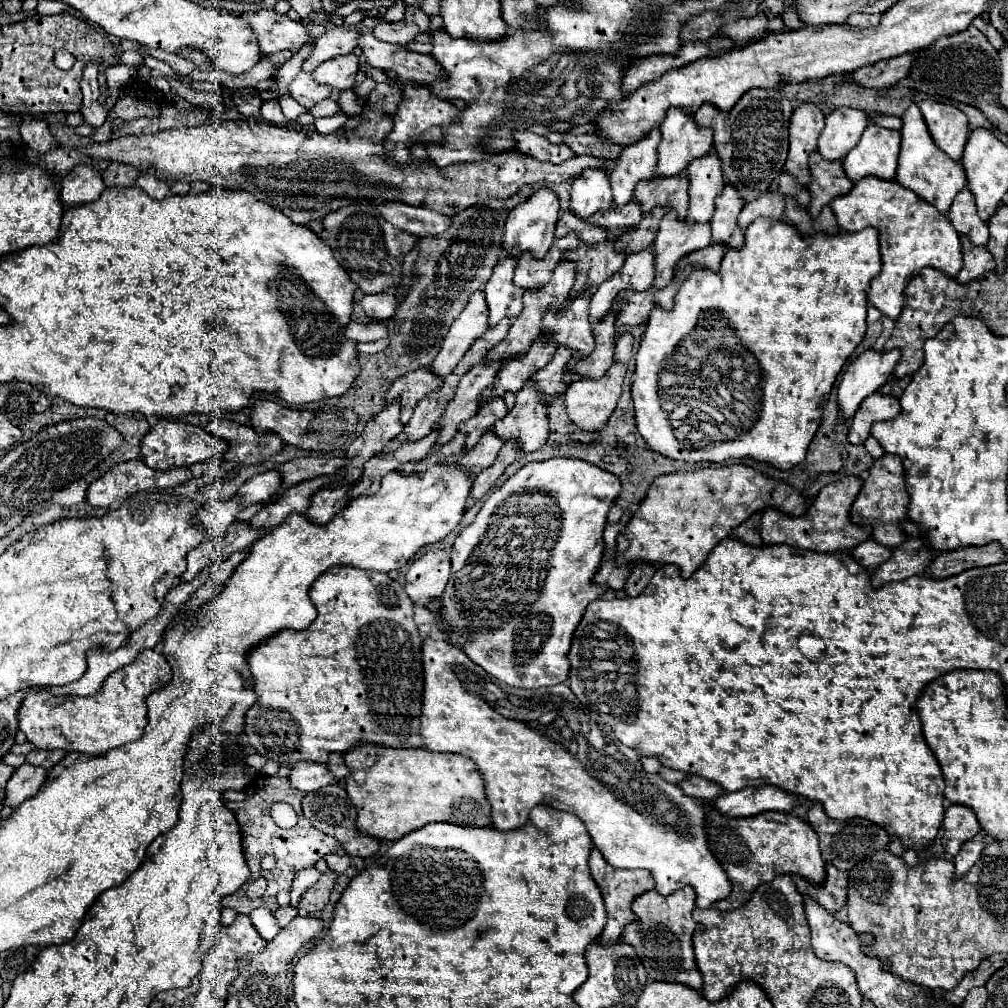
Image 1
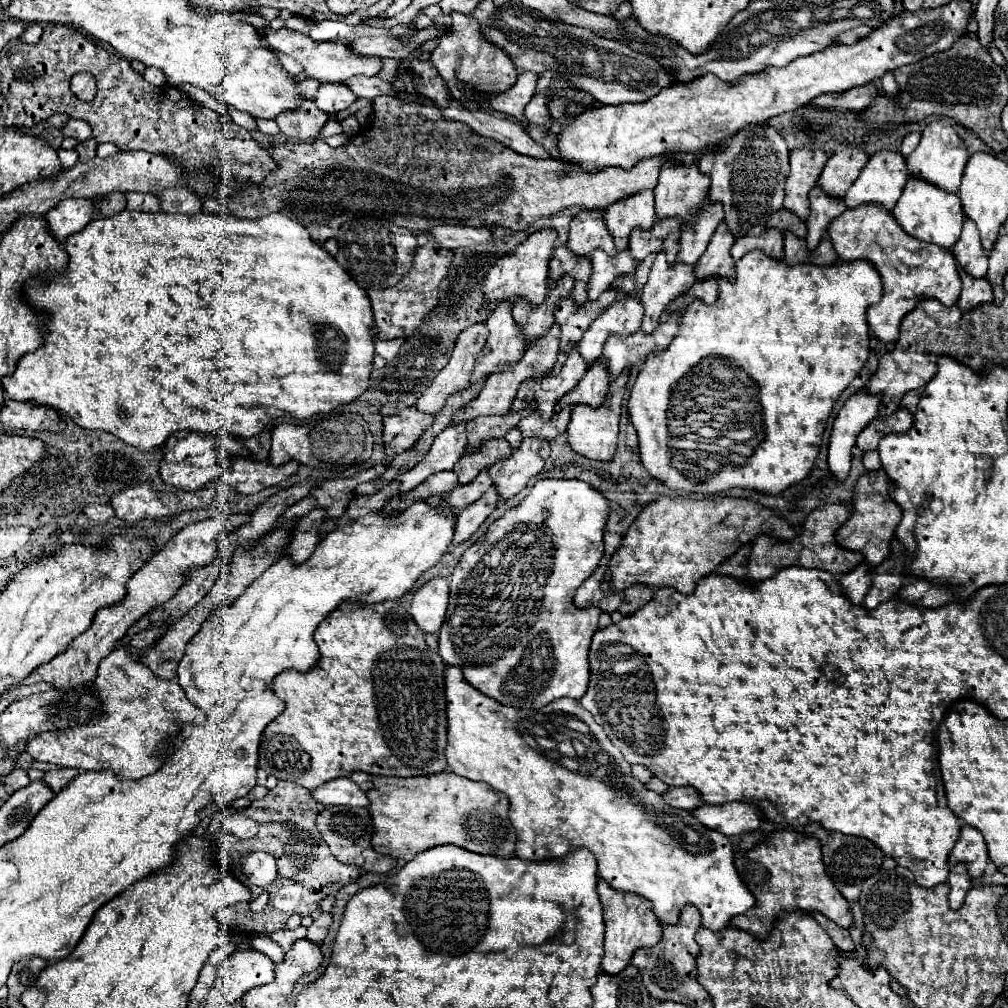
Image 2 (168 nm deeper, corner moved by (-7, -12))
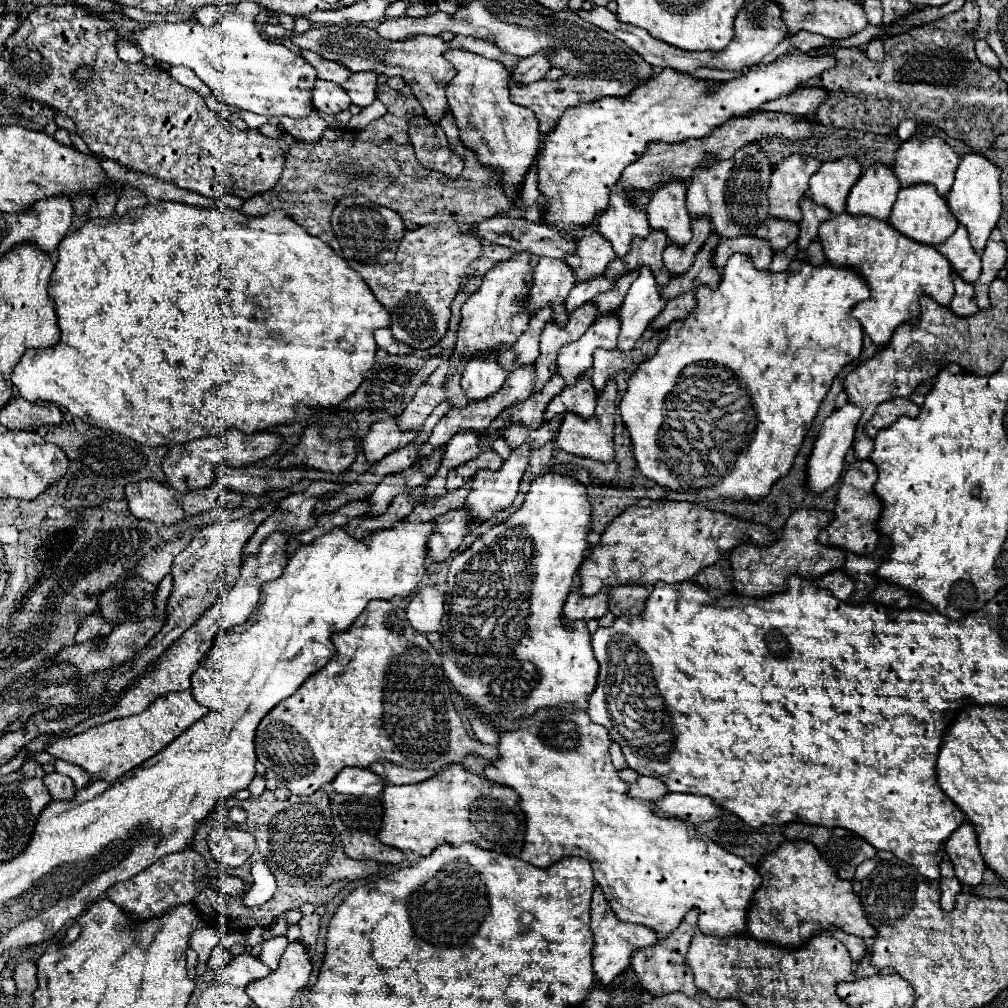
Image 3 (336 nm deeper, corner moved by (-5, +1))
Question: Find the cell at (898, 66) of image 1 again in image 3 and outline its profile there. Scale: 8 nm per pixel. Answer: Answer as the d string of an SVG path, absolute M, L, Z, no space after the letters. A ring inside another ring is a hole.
M797 88L783 98L763 104L757 112L773 110L773 112L793 112L793 114L813 116L817 106L821 104L821 100L825 100L825 96L821 96L821 92L817 92L815 88Z

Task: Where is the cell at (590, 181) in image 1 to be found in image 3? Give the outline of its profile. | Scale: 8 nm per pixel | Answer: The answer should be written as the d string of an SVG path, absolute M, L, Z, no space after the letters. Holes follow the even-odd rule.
M599 232L577 240L577 254L565 256L565 264L573 270L575 282L589 282L601 276L607 264L615 258L613 248L609 248L607 240L601 240Z

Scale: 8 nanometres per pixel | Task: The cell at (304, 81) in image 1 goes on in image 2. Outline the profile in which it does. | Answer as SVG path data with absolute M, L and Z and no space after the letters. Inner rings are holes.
M303 99L295 109L287 109L285 113L279 113L279 117L275 117L281 133L301 141L317 137L327 119L329 115L317 109L313 99Z

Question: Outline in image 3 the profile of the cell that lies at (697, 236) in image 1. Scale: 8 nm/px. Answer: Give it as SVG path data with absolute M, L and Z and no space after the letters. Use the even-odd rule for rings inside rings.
M641 268L637 280L631 284L621 308L617 310L617 316L621 320L617 350L631 350L663 308L665 300L659 296L653 274L649 268Z

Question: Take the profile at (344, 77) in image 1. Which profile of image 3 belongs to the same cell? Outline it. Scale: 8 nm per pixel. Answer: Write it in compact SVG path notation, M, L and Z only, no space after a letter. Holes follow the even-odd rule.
M317 80L313 88L313 106L323 114L339 114L351 106L351 100L341 92L339 84Z

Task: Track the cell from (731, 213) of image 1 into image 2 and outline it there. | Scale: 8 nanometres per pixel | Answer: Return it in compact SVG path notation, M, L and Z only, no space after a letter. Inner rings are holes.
M721 221L713 239L709 241L707 251L695 265L695 275L697 281L707 279L707 277L727 277L735 279L735 259L731 257L731 245L735 243L737 237L727 229L727 223Z

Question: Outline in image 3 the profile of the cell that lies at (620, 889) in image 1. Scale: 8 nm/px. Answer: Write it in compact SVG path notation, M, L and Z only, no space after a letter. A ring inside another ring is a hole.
M595 888L593 900L591 900L591 934L593 934L591 964L593 964L593 972L597 976L597 982L601 986L607 986L609 982L615 980L615 976L619 976L621 972L625 972L629 968L631 954L635 950L653 946L659 940L657 934L649 928L641 928L639 924L625 924L625 922L617 920L617 916L613 916L613 912L609 912L609 904L605 904L605 898L601 896L599 888Z

